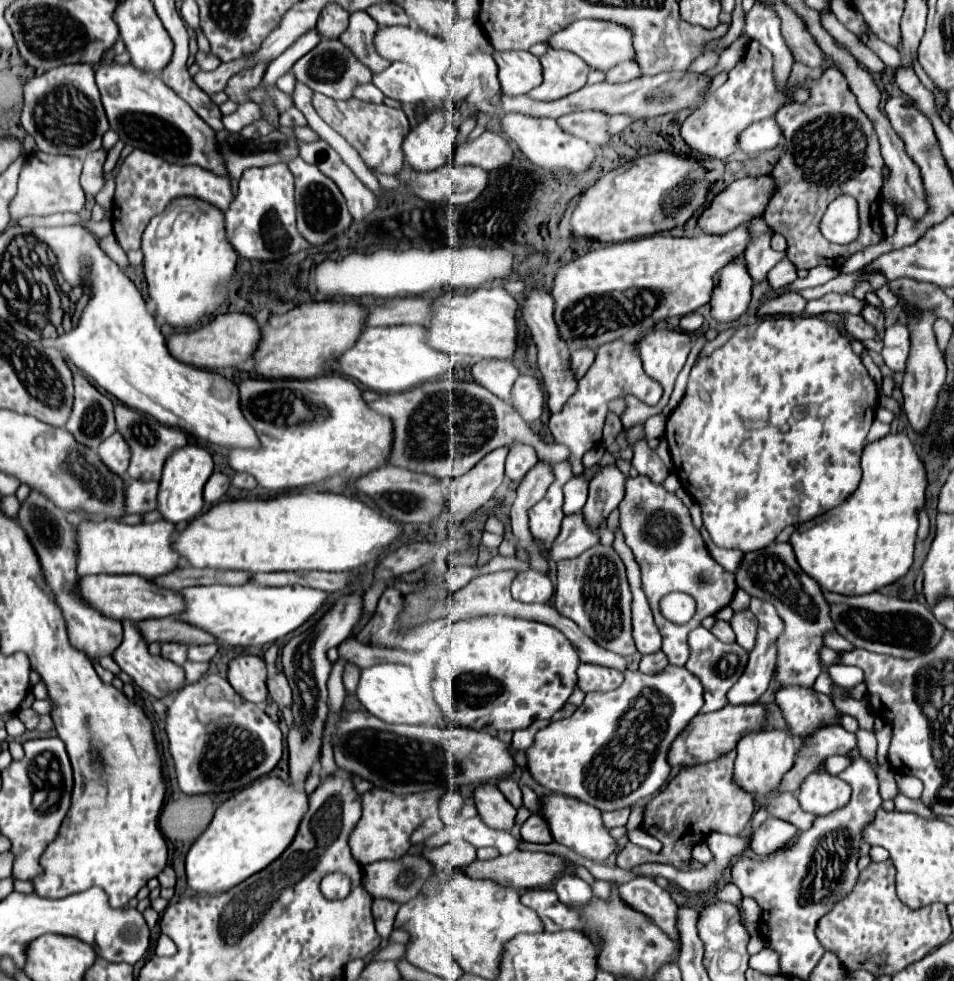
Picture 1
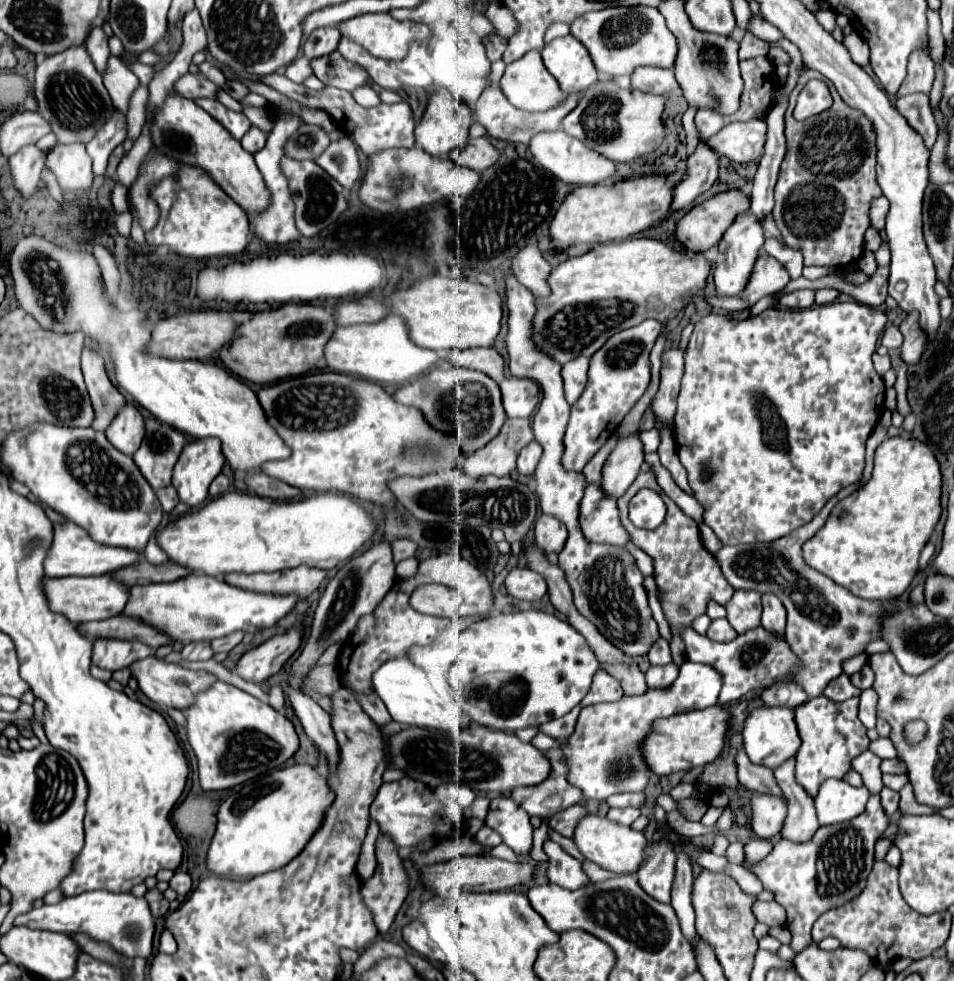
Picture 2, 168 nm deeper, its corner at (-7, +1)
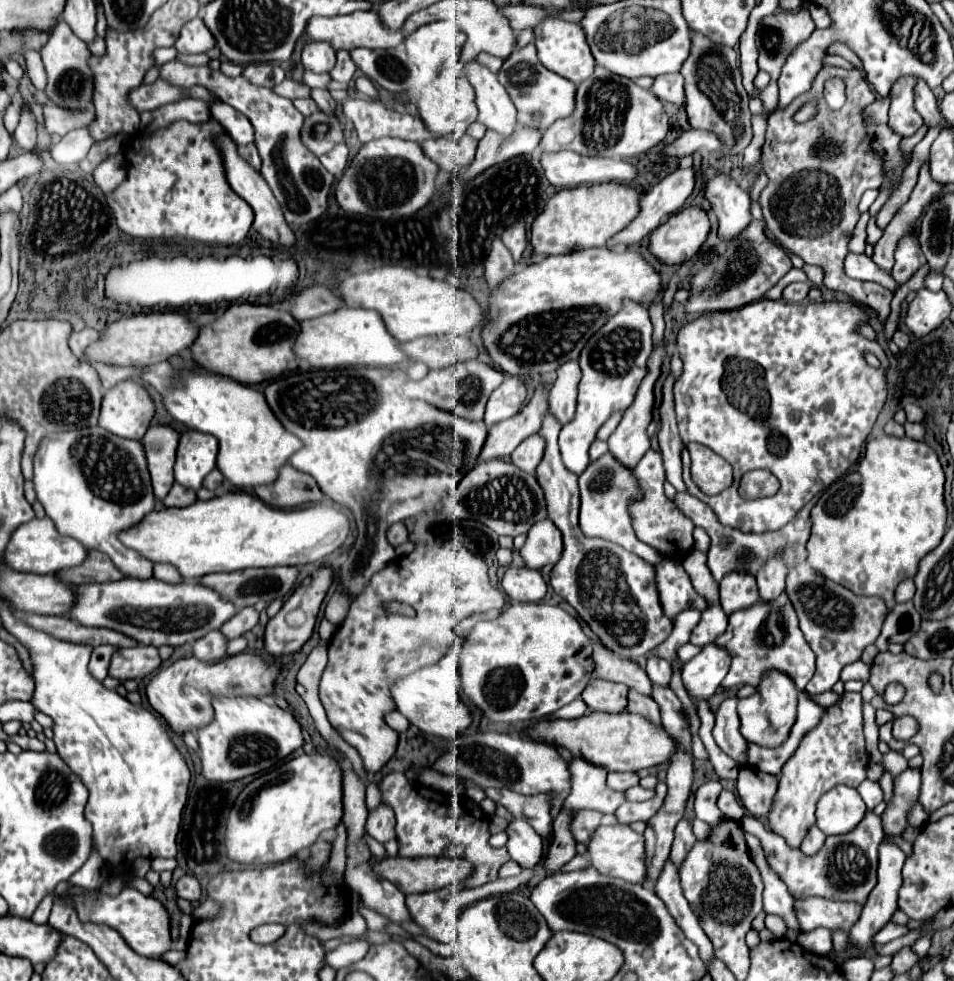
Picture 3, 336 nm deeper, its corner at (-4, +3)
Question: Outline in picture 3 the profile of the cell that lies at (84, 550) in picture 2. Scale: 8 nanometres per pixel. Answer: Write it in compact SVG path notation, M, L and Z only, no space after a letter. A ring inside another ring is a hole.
M35 517L29 523L19 525L19 529L15 529L11 533L11 539L3 551L3 565L13 569L13 571L45 575L51 571L55 573L55 571L61 571L67 567L81 565L85 557L87 557L87 547L83 547L73 537L61 535L49 517L43 517L43 519Z

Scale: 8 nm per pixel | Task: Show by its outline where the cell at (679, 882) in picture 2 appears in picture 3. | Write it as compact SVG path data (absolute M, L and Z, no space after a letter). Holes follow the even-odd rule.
M683 817L675 825L675 841L673 841L673 847L671 847L671 861L675 861L677 867L681 865L683 857L691 849L693 841L695 841L695 835L693 835L693 829L691 829L691 821L687 817Z

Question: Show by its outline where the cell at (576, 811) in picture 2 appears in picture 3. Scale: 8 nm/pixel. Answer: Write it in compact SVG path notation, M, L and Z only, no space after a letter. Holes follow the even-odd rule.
M581 809L581 811L575 811L575 819L571 821L571 831L575 833L575 839L579 843L589 843L591 833L603 825L617 825L617 817L605 815L599 811Z

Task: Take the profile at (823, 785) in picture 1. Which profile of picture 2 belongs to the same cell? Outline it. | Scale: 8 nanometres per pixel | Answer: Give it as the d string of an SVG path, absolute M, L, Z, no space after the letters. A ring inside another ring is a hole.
M826 779L814 799L820 825L834 825L860 815L868 795L866 787L852 787L844 779Z

